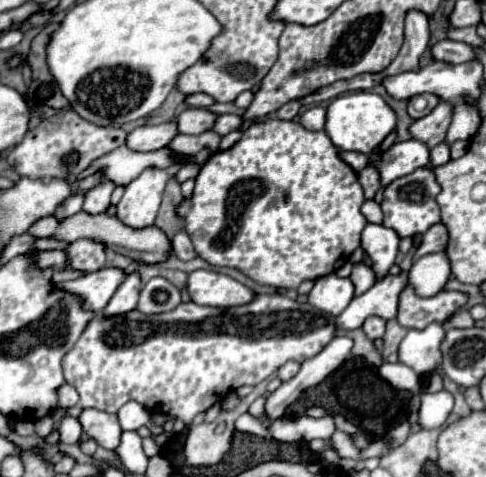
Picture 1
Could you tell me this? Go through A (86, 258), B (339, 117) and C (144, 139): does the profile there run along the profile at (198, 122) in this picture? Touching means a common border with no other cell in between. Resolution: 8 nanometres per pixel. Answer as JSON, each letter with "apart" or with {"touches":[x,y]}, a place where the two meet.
{"A":"apart","B":"apart","C":{"touches":[177,125]}}

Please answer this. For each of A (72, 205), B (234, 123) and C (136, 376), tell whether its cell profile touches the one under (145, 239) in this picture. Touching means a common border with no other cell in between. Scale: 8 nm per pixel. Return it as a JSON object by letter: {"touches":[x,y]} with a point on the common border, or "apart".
{"A":{"touches":[67,217]},"B":"apart","C":"apart"}

